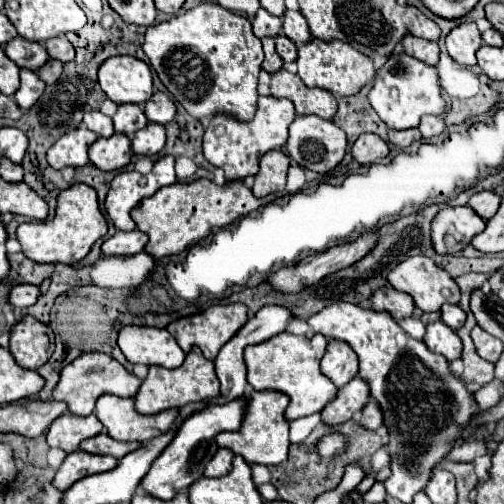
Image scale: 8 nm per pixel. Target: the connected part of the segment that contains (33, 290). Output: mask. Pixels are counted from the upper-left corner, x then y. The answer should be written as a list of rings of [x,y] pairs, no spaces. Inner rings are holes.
[[[15,285],[9,293],[9,303],[17,309],[25,309],[33,305],[39,297],[39,287],[37,285]]]

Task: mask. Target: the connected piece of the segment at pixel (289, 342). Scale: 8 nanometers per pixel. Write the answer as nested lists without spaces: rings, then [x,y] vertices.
[[[283,331],[271,337],[269,341],[249,345],[245,349],[247,381],[253,385],[255,391],[275,389],[287,393],[291,399],[285,411],[287,421],[313,415],[321,411],[337,395],[337,387],[333,385],[333,381],[329,381],[319,369],[319,361],[325,349],[327,349],[327,339],[323,335],[315,335],[313,339],[307,339],[303,335],[293,335]]]

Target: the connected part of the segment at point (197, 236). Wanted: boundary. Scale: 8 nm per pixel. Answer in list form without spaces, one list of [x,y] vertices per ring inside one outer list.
[[[195,179],[193,183],[173,183],[161,187],[153,197],[143,199],[131,211],[131,217],[137,223],[137,229],[149,235],[145,251],[161,259],[185,251],[211,235],[213,229],[221,229],[257,209],[259,199],[243,185],[243,181],[227,181],[225,185],[217,185],[211,179]]]

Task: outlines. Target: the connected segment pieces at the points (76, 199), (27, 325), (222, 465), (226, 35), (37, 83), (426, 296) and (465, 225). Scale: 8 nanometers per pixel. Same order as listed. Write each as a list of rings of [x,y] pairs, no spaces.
[[[71,185],[57,195],[57,209],[51,221],[29,221],[17,227],[17,239],[23,253],[35,263],[65,263],[81,261],[91,245],[107,233],[107,221],[97,203],[97,191],[89,185]]]
[[[25,315],[19,323],[11,327],[9,351],[21,367],[37,369],[41,367],[51,353],[51,329],[49,325],[37,321],[31,315]]]
[[[219,449],[215,457],[205,465],[203,475],[205,477],[223,477],[231,471],[231,463],[233,463],[233,453],[229,449]]]
[[[199,3],[197,7],[175,15],[169,21],[147,27],[143,51],[149,57],[153,69],[157,71],[163,85],[169,93],[195,117],[205,119],[215,113],[235,115],[239,121],[253,119],[257,111],[257,77],[263,63],[261,41],[251,31],[251,21],[243,15],[237,15],[229,9],[223,9],[219,3]]]
[[[21,69],[21,87],[15,93],[15,101],[21,109],[29,109],[33,107],[33,103],[37,103],[37,99],[41,97],[45,89],[45,83],[39,79],[39,75],[31,69]]]
[[[417,255],[399,263],[389,273],[389,283],[409,293],[421,311],[439,311],[445,303],[459,303],[459,287],[455,279],[443,271],[433,259]]]
[[[469,205],[441,209],[431,225],[433,249],[439,255],[463,251],[475,235],[485,229],[485,219],[477,217]]]

